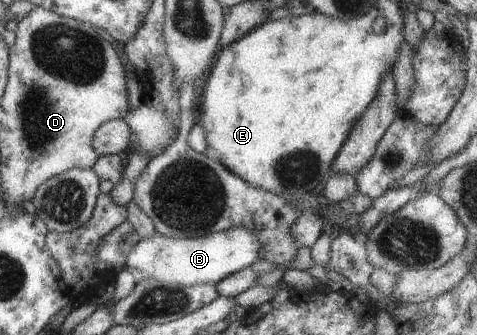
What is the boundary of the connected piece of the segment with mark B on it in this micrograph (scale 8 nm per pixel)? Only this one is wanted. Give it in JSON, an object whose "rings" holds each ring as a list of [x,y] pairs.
{"rings":[[[233,227],[225,232],[212,232],[197,238],[171,238],[156,232],[146,239],[141,238],[125,257],[126,269],[140,271],[144,277],[149,277],[159,282],[170,282],[179,286],[193,286],[194,284],[217,284],[230,274],[248,268],[252,263],[261,258],[262,242],[257,235],[243,227]]]}

